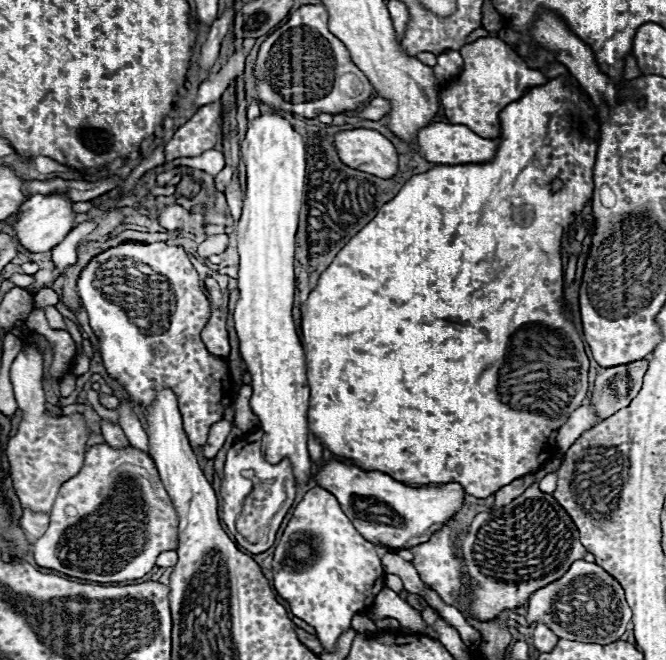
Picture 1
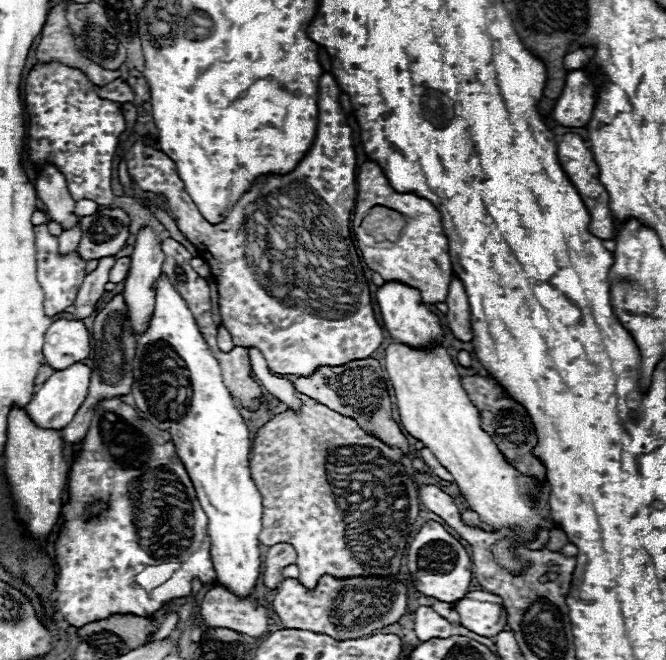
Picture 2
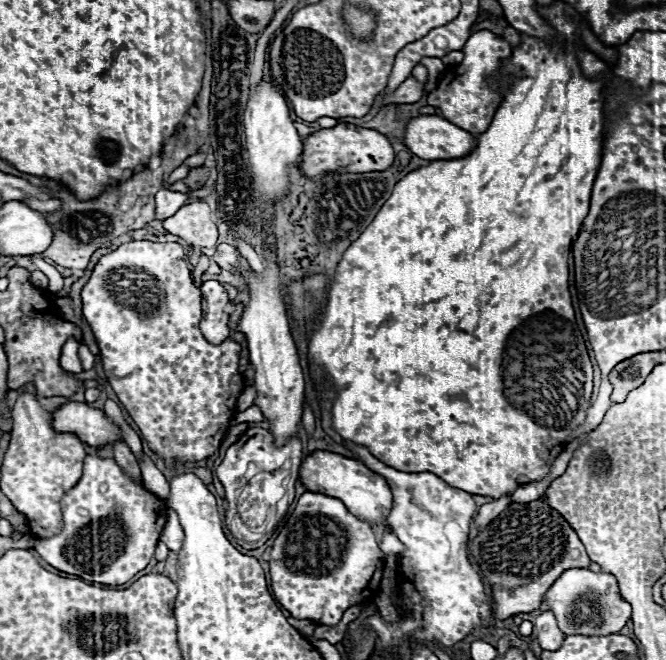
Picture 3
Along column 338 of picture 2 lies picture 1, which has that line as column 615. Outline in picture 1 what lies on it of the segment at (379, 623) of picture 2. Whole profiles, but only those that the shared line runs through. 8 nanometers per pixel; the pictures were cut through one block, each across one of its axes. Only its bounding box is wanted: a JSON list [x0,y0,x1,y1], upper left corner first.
[528,560,632,644]

